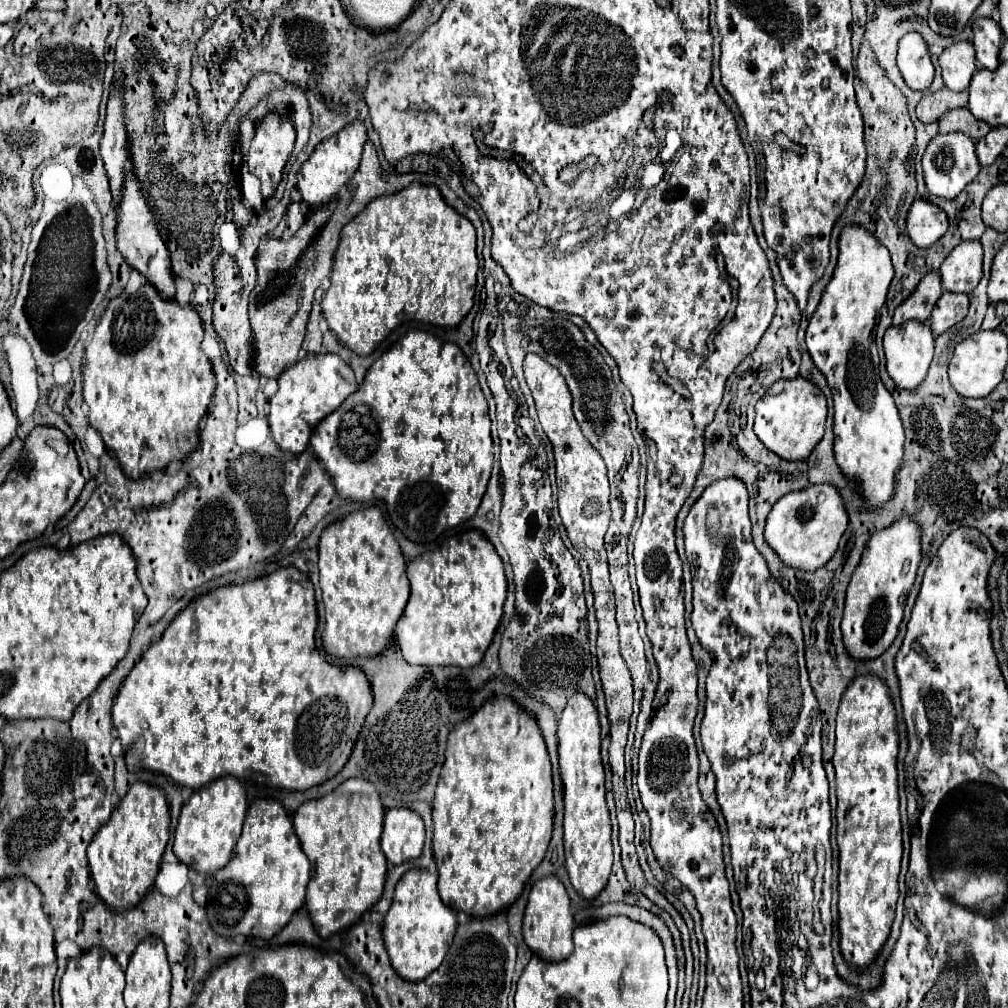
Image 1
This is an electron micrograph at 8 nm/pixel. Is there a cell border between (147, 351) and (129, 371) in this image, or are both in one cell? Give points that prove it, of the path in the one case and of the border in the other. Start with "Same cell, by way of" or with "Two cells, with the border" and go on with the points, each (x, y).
Same cell, by way of (131, 369)

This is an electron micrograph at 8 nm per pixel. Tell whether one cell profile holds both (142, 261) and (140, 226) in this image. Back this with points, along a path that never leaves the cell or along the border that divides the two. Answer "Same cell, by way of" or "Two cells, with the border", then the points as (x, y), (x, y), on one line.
Same cell, by way of (141, 244)

